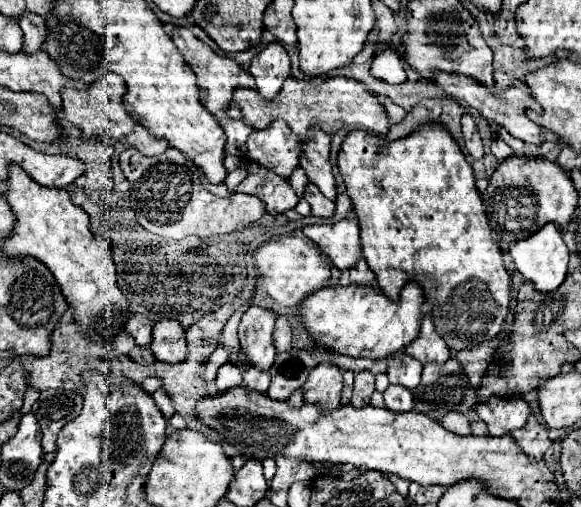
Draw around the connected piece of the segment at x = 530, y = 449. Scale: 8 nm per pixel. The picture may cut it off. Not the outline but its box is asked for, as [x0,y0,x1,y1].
[510,416,550,462]

